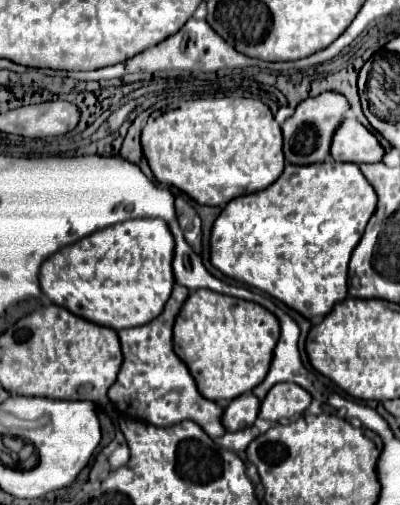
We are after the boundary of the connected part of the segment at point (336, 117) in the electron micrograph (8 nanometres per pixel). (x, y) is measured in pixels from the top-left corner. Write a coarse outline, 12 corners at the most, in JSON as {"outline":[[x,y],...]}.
{"outline":[[306,98],[282,124],[292,164],[324,162],[350,102]]}

